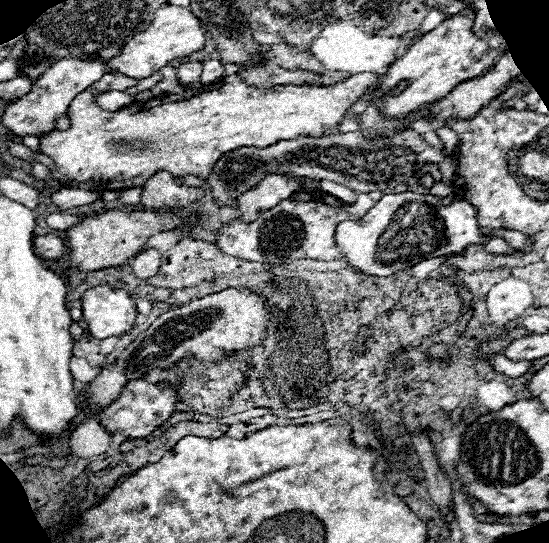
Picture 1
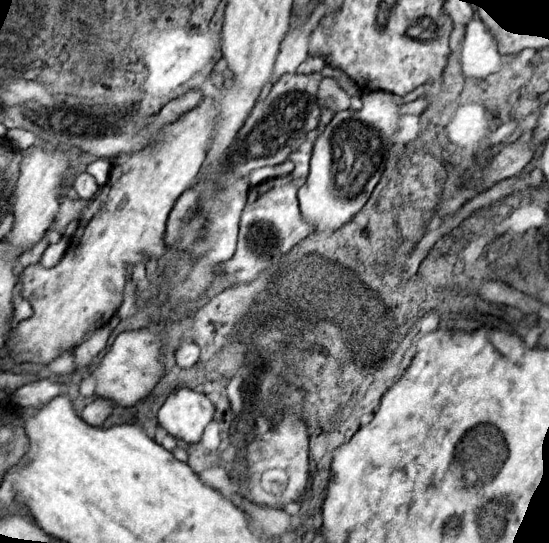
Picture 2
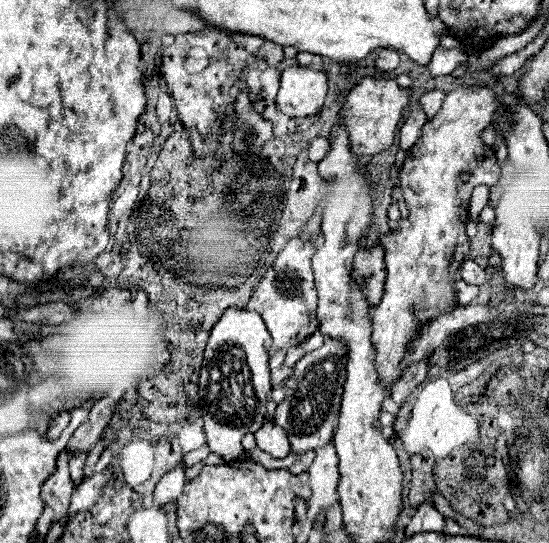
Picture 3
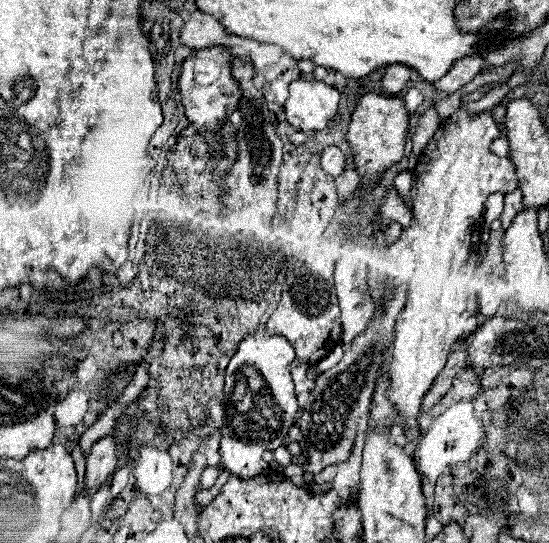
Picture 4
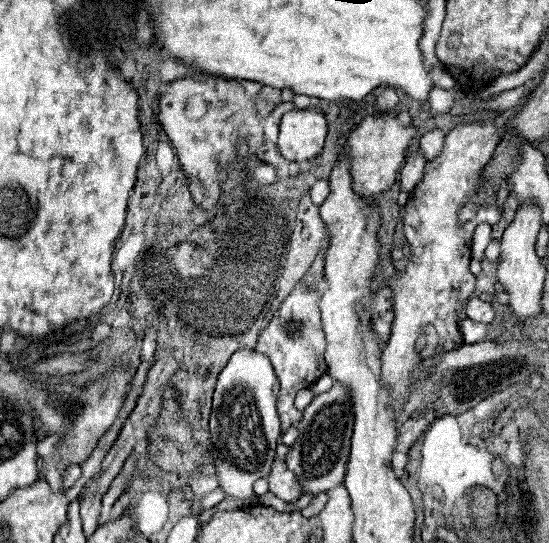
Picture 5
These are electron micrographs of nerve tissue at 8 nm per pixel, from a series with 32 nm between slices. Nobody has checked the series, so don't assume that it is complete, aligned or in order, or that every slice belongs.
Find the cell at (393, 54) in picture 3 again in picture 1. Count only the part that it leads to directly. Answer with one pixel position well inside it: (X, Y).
(50, 245)

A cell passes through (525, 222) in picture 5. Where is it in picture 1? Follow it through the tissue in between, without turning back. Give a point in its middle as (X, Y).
(174, 32)

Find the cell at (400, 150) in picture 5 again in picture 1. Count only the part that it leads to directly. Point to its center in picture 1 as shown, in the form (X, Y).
(113, 236)

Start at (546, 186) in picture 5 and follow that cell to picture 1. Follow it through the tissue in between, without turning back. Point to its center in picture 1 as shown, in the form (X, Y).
(33, 112)

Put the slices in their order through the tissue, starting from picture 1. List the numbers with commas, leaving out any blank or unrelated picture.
1, 4, 2, 3, 5

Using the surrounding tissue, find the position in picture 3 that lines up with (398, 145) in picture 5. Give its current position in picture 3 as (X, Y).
(398, 105)

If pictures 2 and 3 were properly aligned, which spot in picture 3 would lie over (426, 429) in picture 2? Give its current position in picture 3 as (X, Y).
(69, 160)

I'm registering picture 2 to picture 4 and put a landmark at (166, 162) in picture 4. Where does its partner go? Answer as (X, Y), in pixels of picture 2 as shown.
(342, 410)

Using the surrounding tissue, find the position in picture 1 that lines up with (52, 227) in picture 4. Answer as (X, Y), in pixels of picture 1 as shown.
(340, 495)

